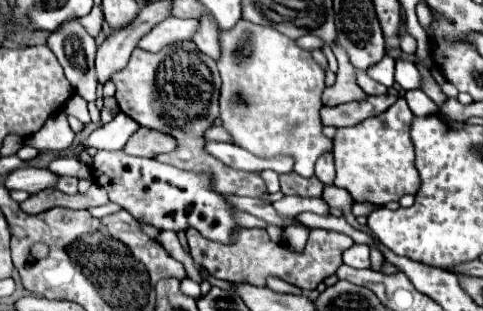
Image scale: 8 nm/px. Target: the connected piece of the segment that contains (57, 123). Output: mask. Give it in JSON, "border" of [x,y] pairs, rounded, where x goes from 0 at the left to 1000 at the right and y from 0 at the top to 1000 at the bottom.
{"border":[[[124,357],[116,376],[104,376],[75,434],[54,441],[54,460],[75,473],[79,486],[91,486],[91,479],[128,486],[128,479],[141,479],[149,453],[153,453],[153,428],[141,408],[133,357]]]}

